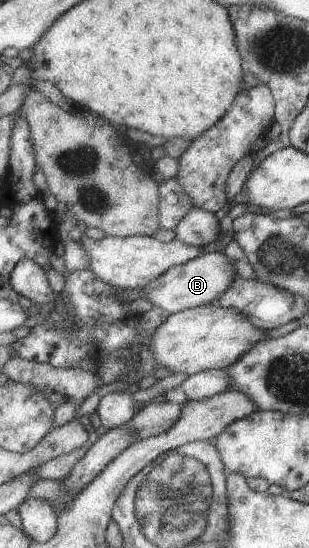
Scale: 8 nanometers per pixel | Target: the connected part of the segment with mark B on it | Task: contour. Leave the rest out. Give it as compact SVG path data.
M210 249L204 256L187 262L186 264L175 266L154 282L148 284L148 288L143 288L145 296L156 306L166 309L174 314L191 308L212 305L220 296L224 296L236 282L240 274L236 266L232 263L232 258L226 256L220 250Z

